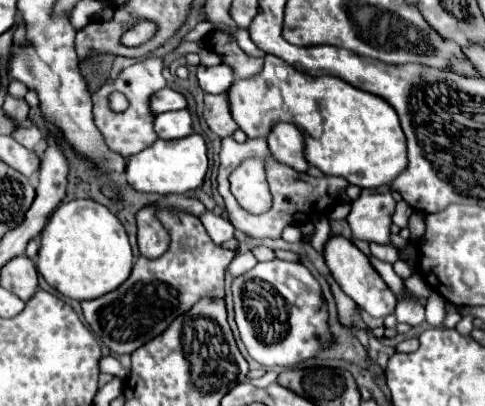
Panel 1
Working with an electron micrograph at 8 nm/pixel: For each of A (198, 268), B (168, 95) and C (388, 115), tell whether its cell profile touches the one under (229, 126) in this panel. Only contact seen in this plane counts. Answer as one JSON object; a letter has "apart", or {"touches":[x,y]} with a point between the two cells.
{"A":"apart","B":"apart","C":{"touches":[230,112]}}

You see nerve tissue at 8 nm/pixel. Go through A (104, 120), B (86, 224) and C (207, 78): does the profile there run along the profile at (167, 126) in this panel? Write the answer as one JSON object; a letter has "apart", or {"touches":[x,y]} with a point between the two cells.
{"A":{"touches":[153,128]},"B":"apart","C":"apart"}

